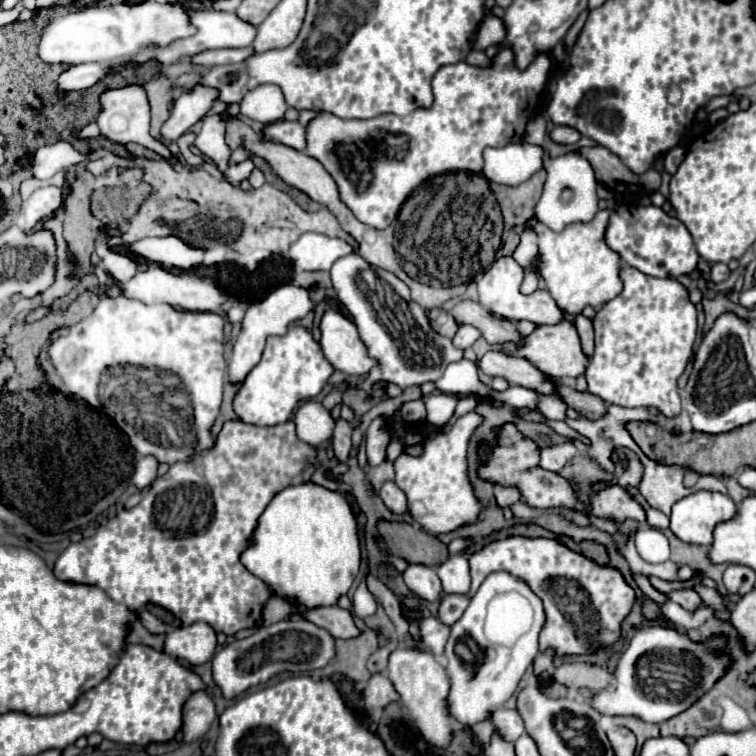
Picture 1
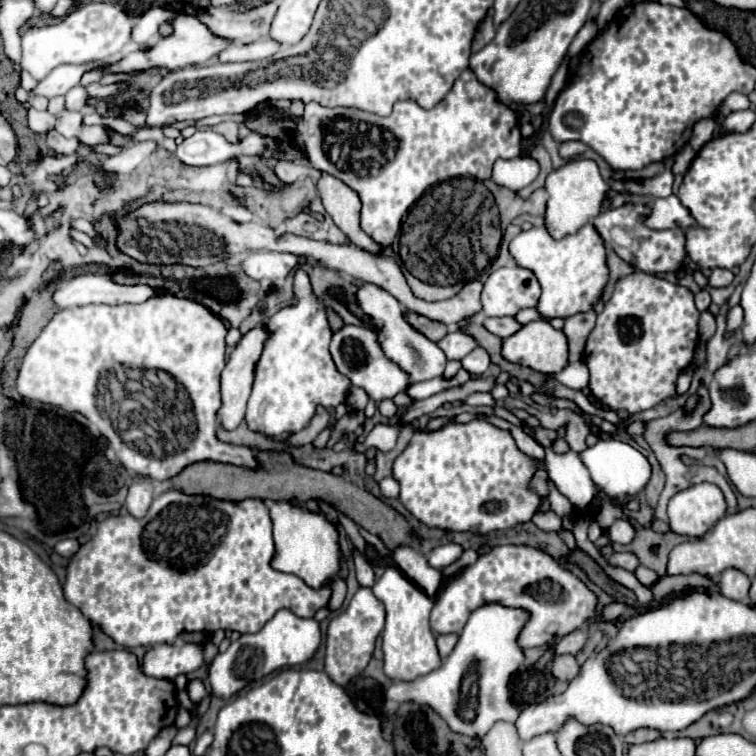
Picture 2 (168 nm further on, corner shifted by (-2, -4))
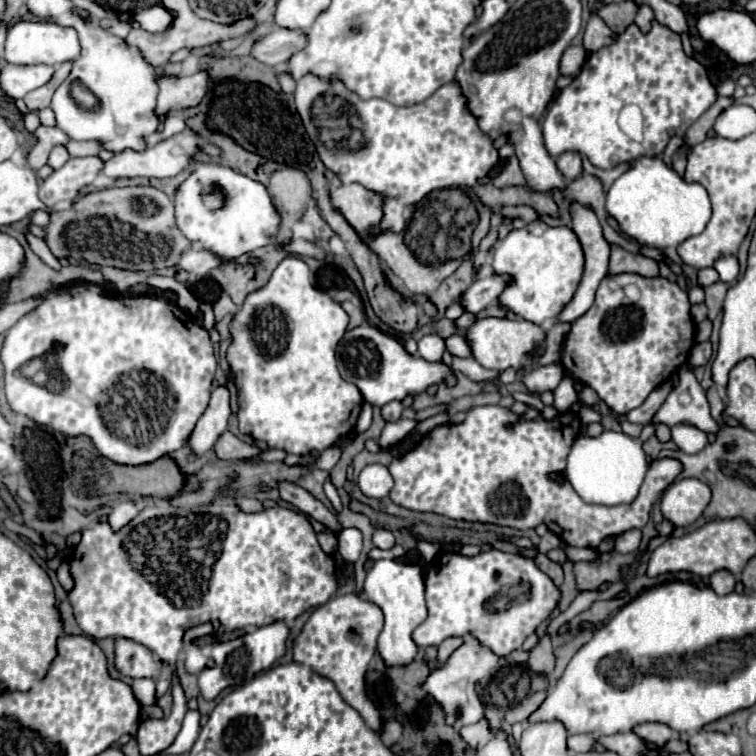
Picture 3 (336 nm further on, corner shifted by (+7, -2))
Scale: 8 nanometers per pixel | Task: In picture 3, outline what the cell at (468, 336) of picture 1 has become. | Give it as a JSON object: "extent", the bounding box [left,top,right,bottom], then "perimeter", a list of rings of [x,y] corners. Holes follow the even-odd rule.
{"extent":[418,335,446,363],"perimeter":[[[424,335],[418,341],[418,351],[420,351],[422,359],[426,359],[430,363],[438,363],[438,361],[442,361],[442,355],[446,353],[446,343],[438,335]]]}

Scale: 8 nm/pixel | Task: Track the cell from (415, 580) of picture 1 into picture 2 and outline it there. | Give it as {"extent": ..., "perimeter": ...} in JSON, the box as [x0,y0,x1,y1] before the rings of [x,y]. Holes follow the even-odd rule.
{"extent":[391,545,441,597],"perimeter":[[[399,545],[397,549],[393,549],[391,555],[399,569],[413,583],[417,583],[429,597],[435,597],[441,587],[441,571],[433,569],[421,551],[417,551],[413,545]]]}

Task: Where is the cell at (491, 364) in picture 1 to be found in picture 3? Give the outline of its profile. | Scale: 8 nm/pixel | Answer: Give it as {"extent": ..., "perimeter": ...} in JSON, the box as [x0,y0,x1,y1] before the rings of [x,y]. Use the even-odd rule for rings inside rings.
{"extent":[446,335,472,357],"perimeter":[[[454,335],[446,339],[446,349],[454,355],[454,357],[472,357],[472,349],[468,347],[466,339],[462,335]]]}

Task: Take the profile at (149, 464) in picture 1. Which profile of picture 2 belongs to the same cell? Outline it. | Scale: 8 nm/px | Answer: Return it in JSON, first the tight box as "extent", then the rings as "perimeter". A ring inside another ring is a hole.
{"extent":[125,477,153,519],"perimeter":[[[133,477],[129,485],[129,495],[125,501],[127,511],[137,519],[145,517],[151,505],[151,499],[153,499],[153,483],[147,477]]]}

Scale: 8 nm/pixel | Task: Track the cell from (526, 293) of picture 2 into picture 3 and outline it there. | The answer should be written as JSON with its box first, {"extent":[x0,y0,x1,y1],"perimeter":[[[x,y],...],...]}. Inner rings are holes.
{"extent":[464,273,514,313],"perimeter":[[[490,273],[488,277],[478,277],[466,291],[464,291],[464,309],[470,313],[480,313],[482,309],[486,309],[490,303],[498,301],[498,297],[502,295],[502,291],[506,289],[506,285],[510,285],[514,279],[512,275],[498,275],[498,273]]]}

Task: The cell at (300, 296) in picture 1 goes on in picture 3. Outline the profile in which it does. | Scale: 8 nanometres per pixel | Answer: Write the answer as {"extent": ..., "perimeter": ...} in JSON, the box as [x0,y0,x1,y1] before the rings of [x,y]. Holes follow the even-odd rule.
{"extent":[190,385,230,455],"perimeter":[[[216,385],[212,389],[212,399],[204,411],[204,415],[198,419],[196,429],[190,437],[190,447],[194,455],[204,455],[214,447],[218,437],[228,429],[230,419],[230,391],[226,385]]]}

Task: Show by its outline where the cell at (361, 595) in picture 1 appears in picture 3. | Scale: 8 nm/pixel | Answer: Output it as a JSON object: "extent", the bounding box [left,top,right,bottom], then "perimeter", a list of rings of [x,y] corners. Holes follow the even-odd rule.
{"extent":[294,593,384,733],"perimeter":[[[356,593],[336,595],[310,615],[302,633],[294,641],[294,661],[330,679],[342,699],[354,707],[376,733],[380,731],[380,713],[366,697],[364,673],[376,653],[376,637],[382,629],[382,623],[384,615],[378,605],[358,597]]]}

